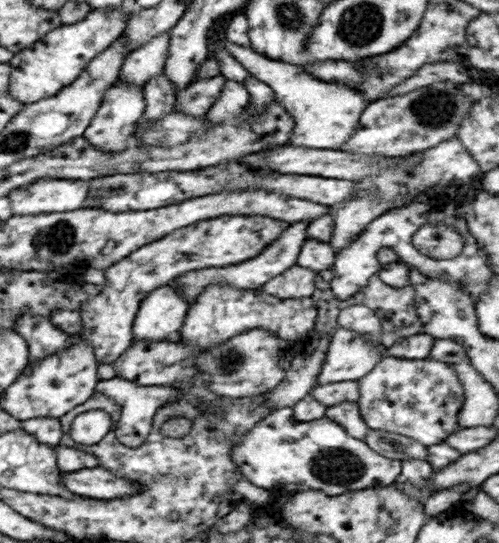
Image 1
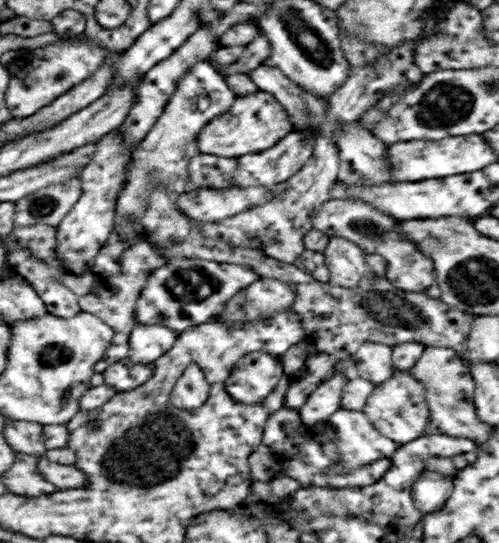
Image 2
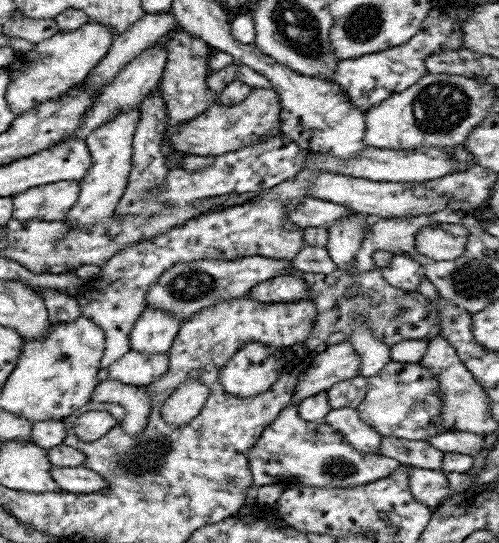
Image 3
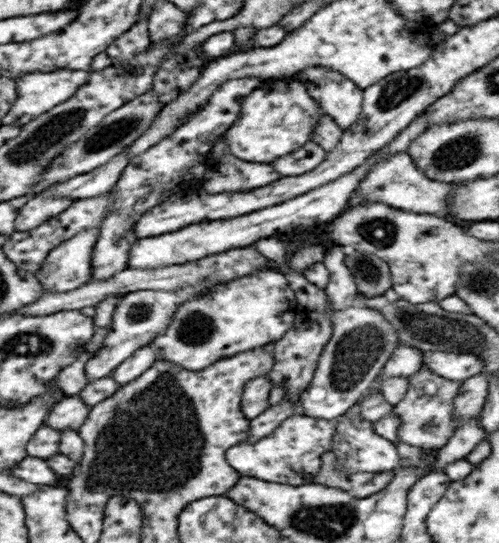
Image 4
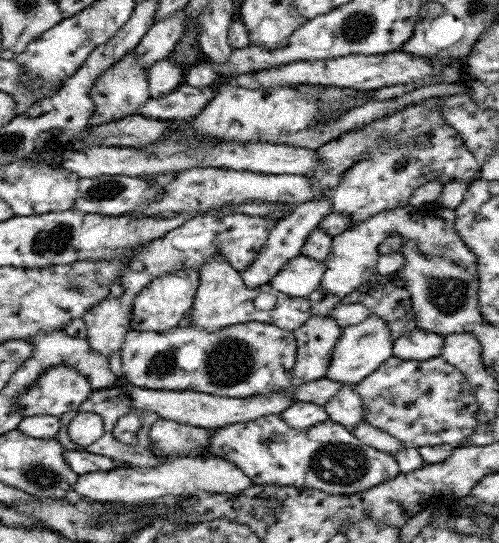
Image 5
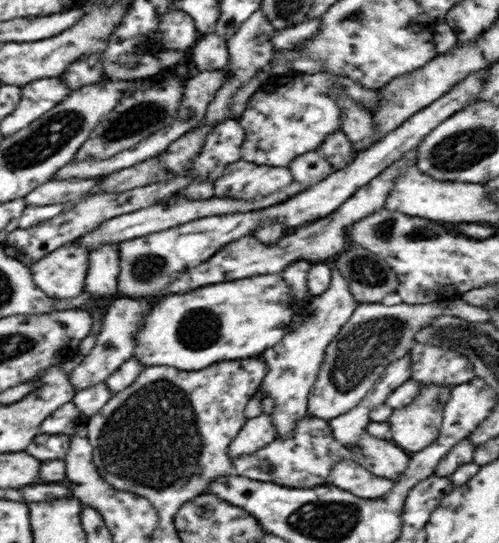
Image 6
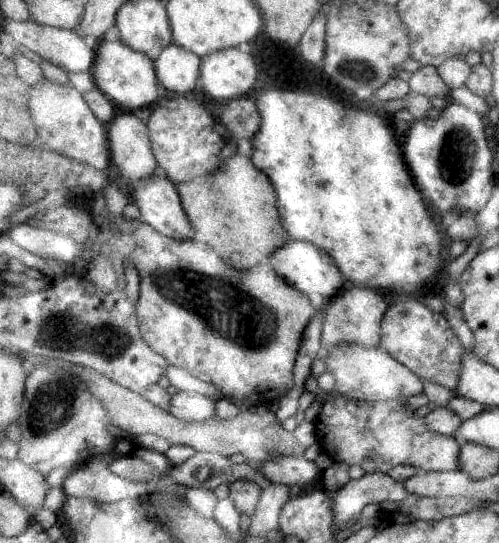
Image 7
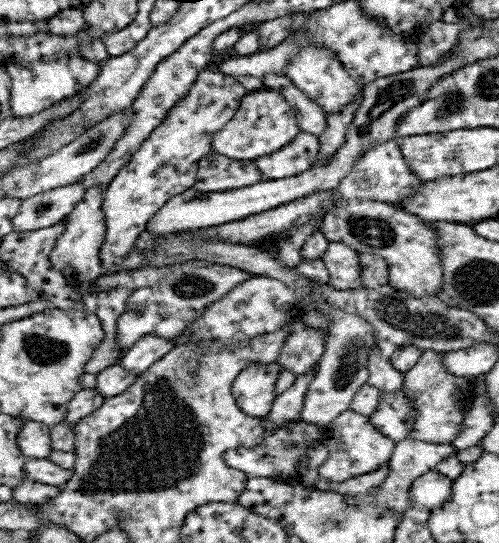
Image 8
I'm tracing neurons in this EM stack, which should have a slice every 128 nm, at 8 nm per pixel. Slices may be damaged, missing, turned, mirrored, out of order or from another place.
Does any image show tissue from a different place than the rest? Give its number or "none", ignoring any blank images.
7

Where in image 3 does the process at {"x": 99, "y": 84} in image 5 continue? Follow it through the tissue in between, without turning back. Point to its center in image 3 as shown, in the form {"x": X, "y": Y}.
{"x": 111, "y": 145}

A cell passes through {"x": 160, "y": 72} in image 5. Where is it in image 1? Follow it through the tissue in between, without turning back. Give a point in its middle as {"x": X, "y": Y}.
{"x": 159, "y": 94}

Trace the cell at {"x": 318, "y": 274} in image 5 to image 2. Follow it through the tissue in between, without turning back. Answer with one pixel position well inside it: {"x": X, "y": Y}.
{"x": 267, "y": 298}

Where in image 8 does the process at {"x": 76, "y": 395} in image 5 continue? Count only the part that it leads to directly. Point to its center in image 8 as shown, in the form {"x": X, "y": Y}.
{"x": 34, "y": 373}

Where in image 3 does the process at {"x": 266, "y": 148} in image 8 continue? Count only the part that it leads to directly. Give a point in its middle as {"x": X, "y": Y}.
{"x": 220, "y": 130}

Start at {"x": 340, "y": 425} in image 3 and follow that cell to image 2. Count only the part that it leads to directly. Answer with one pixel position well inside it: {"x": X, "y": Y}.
{"x": 361, "y": 445}

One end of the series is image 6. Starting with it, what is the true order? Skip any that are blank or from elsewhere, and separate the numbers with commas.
6, 4, 8, 2, 3, 1, 5

